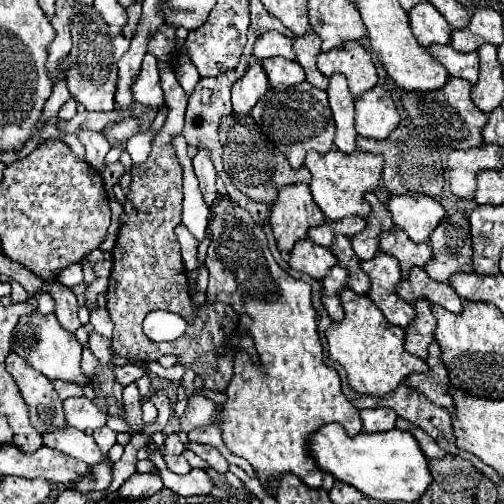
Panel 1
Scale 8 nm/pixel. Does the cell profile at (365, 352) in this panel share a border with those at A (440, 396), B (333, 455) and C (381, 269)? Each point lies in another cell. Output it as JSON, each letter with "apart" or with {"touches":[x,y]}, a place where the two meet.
{"A":{"touches":[419,372]},"B":"apart","C":{"touches":[383,314]}}

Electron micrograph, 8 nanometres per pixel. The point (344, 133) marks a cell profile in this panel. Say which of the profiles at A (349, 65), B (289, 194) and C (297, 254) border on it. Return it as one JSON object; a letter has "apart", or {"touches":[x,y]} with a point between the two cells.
{"A":{"touches":[346,80]},"B":"apart","C":"apart"}

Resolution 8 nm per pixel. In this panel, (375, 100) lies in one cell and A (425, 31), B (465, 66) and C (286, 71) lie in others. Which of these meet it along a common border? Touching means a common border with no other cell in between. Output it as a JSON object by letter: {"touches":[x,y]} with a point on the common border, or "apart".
{"A":"apart","B":"apart","C":"apart"}

